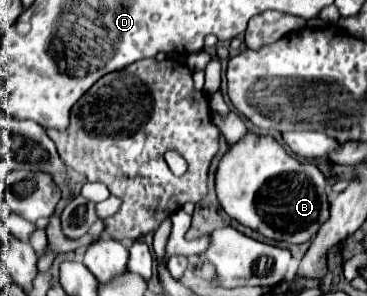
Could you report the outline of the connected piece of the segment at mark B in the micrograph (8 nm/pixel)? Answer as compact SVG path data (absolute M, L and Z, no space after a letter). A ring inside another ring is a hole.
M248 132L240 142L232 144L228 154L220 160L216 172L216 194L222 210L230 218L256 230L264 238L278 240L278 242L288 242L288 244L310 242L320 230L320 226L330 218L326 180L322 172L314 164L304 164L294 156L290 156L274 138L256 136L252 132Z

